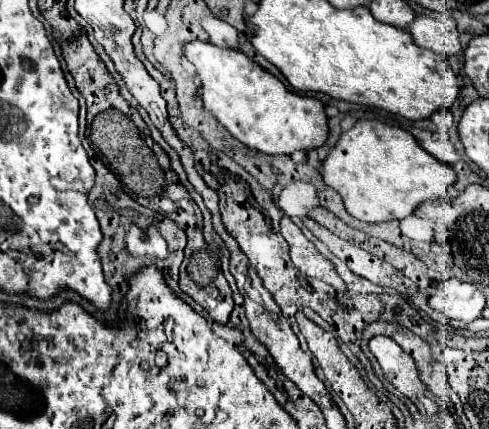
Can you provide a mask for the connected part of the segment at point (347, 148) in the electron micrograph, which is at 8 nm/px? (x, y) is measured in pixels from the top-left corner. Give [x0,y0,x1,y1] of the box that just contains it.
[320,119,456,223]

